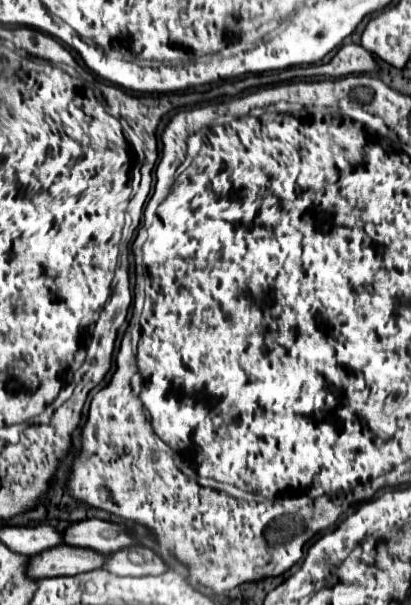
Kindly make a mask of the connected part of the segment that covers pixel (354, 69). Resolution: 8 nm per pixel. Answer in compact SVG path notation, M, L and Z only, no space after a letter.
M344 45L330 63L306 67L306 77L344 77L372 71L380 71L380 67L370 51L366 51L362 45Z

